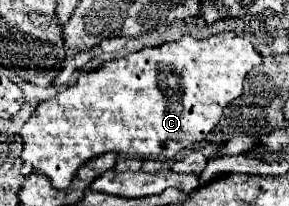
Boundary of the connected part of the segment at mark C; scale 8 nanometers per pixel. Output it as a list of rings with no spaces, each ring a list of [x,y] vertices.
[[[221,32],[221,34],[209,36],[209,38],[193,38],[193,36],[185,34],[185,36],[181,36],[181,38],[175,40],[175,42],[167,42],[167,44],[157,46],[157,48],[143,48],[143,50],[139,50],[139,52],[135,52],[135,54],[127,54],[127,56],[115,60],[115,62],[111,64],[111,68],[101,68],[101,70],[97,70],[97,72],[85,72],[83,76],[79,76],[79,80],[77,80],[73,86],[65,88],[65,90],[59,92],[55,98],[47,100],[47,102],[41,102],[41,104],[33,110],[33,114],[31,114],[31,118],[25,122],[25,126],[21,128],[21,140],[23,140],[21,158],[23,158],[25,162],[29,162],[37,172],[45,174],[45,176],[51,180],[51,184],[53,184],[55,188],[61,188],[61,190],[71,184],[71,180],[73,180],[73,176],[75,176],[75,172],[77,172],[77,168],[79,168],[81,164],[85,164],[87,160],[91,160],[91,158],[95,158],[95,156],[99,156],[99,154],[103,154],[103,152],[135,154],[135,156],[141,156],[141,158],[145,158],[145,160],[149,160],[149,158],[151,158],[151,160],[165,160],[165,158],[171,160],[171,158],[177,154],[177,150],[181,150],[181,148],[185,148],[185,146],[193,146],[193,144],[205,140],[205,136],[219,124],[219,120],[221,120],[221,116],[223,116],[223,108],[229,106],[235,98],[239,98],[239,96],[243,94],[243,80],[245,80],[245,76],[249,74],[249,70],[251,70],[253,66],[259,66],[259,64],[261,64],[261,54],[253,48],[253,44],[251,44],[247,38],[239,38],[235,32]]]

